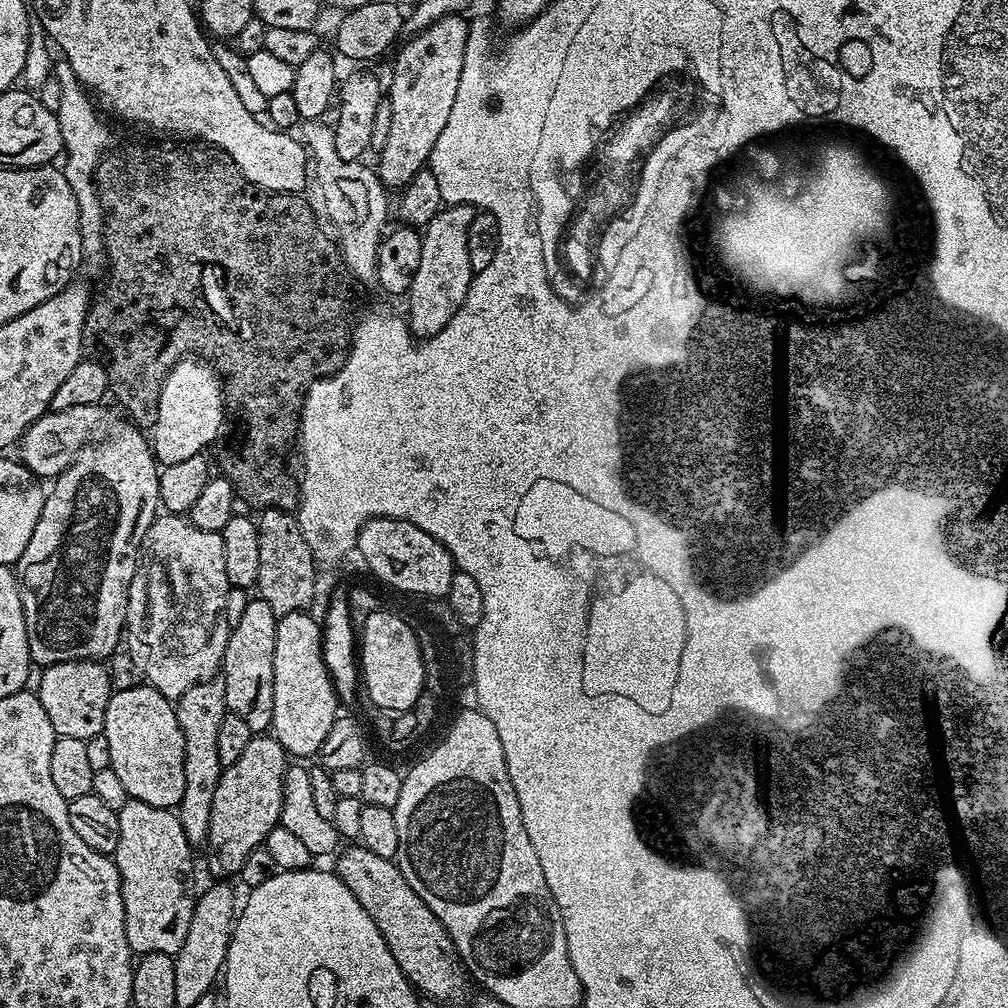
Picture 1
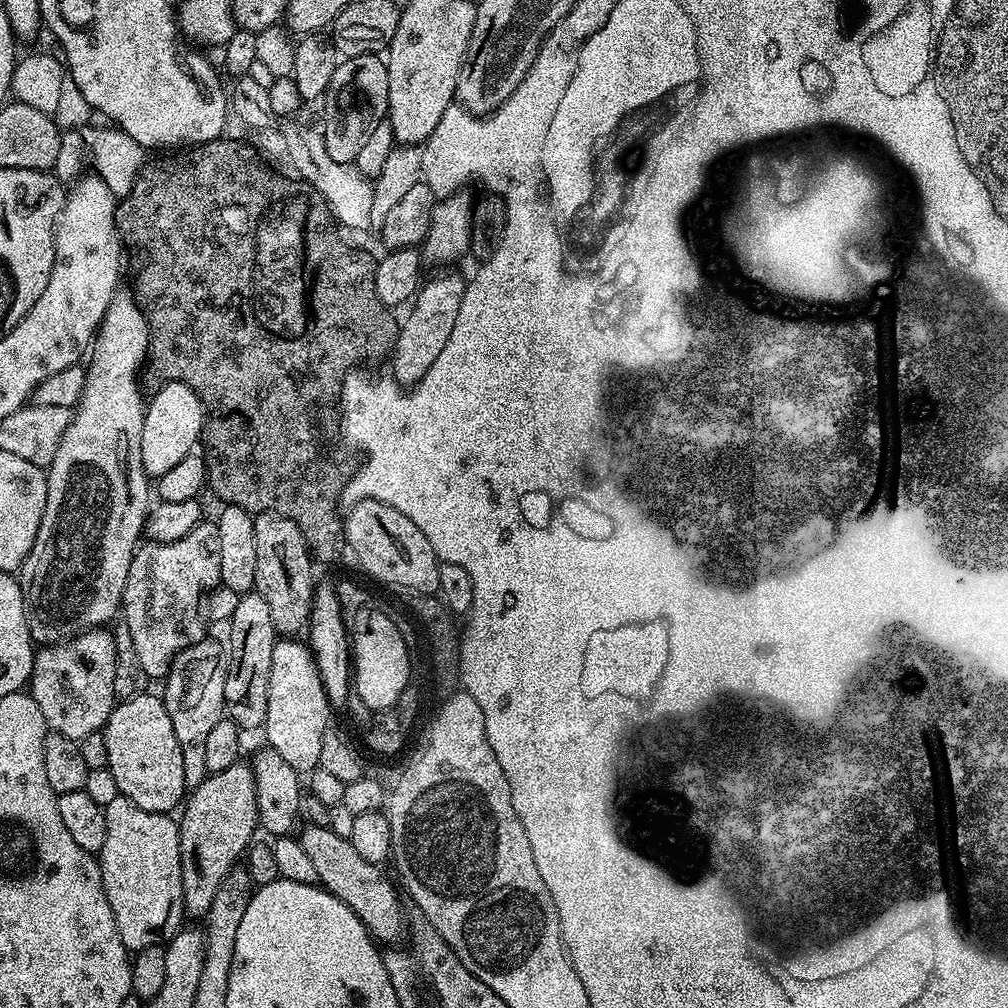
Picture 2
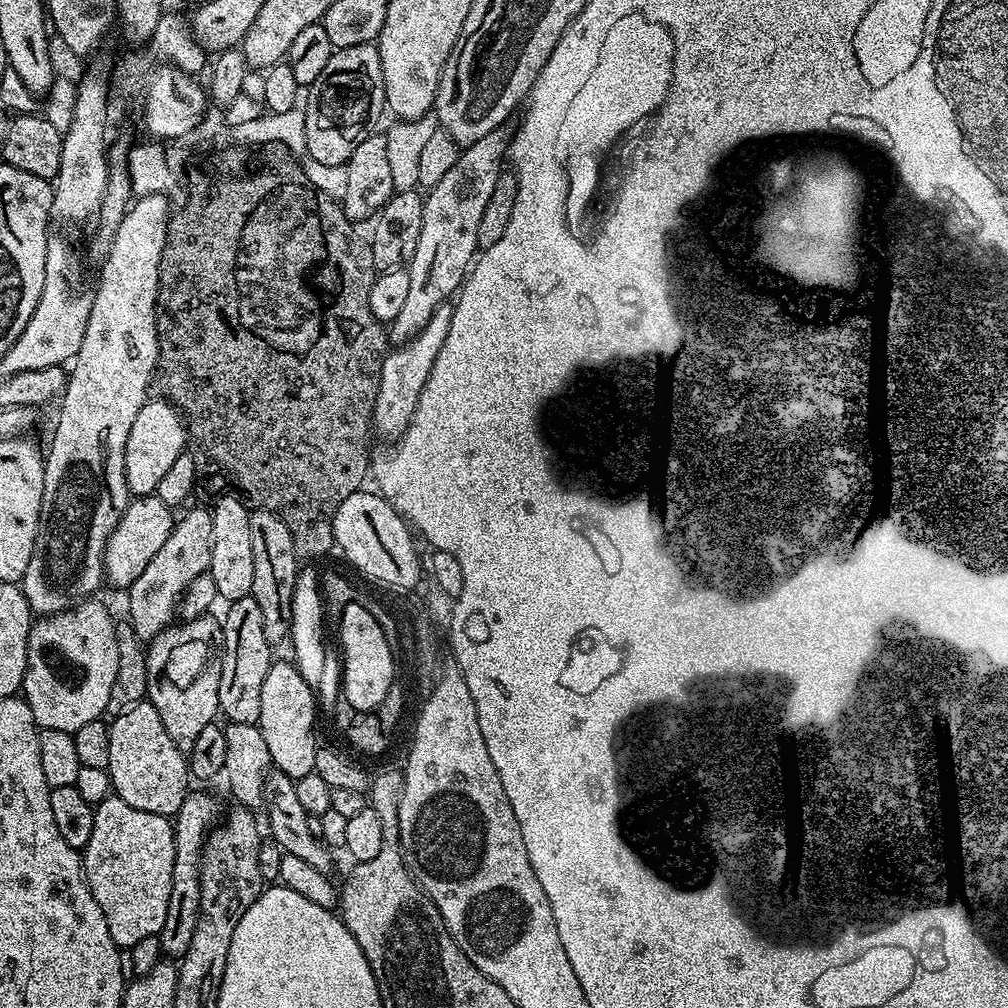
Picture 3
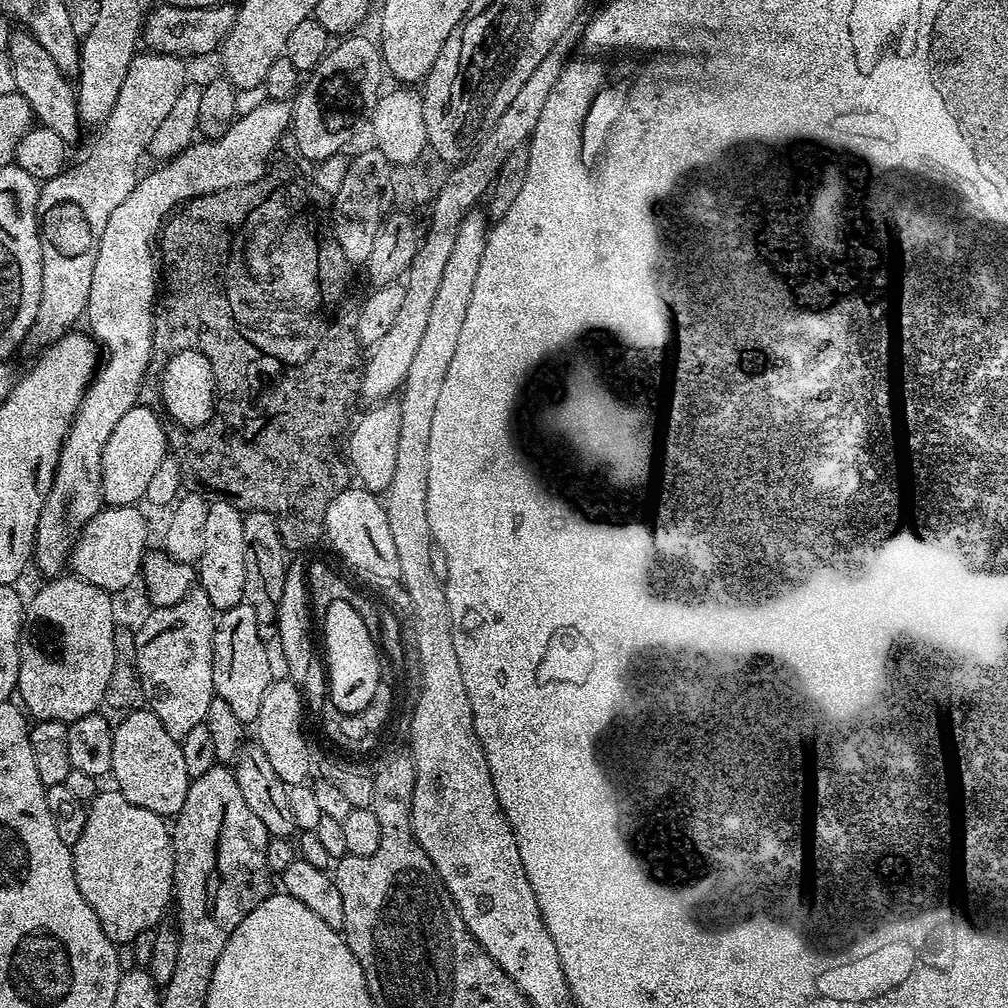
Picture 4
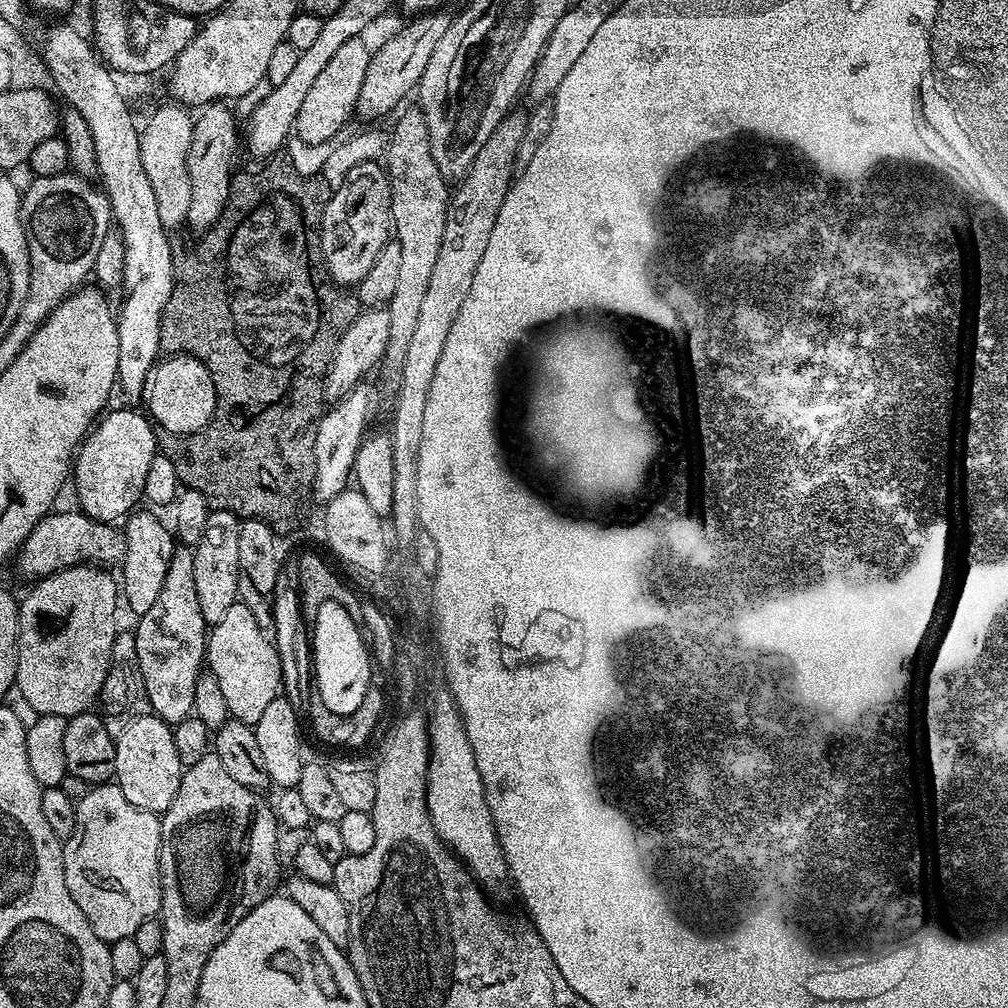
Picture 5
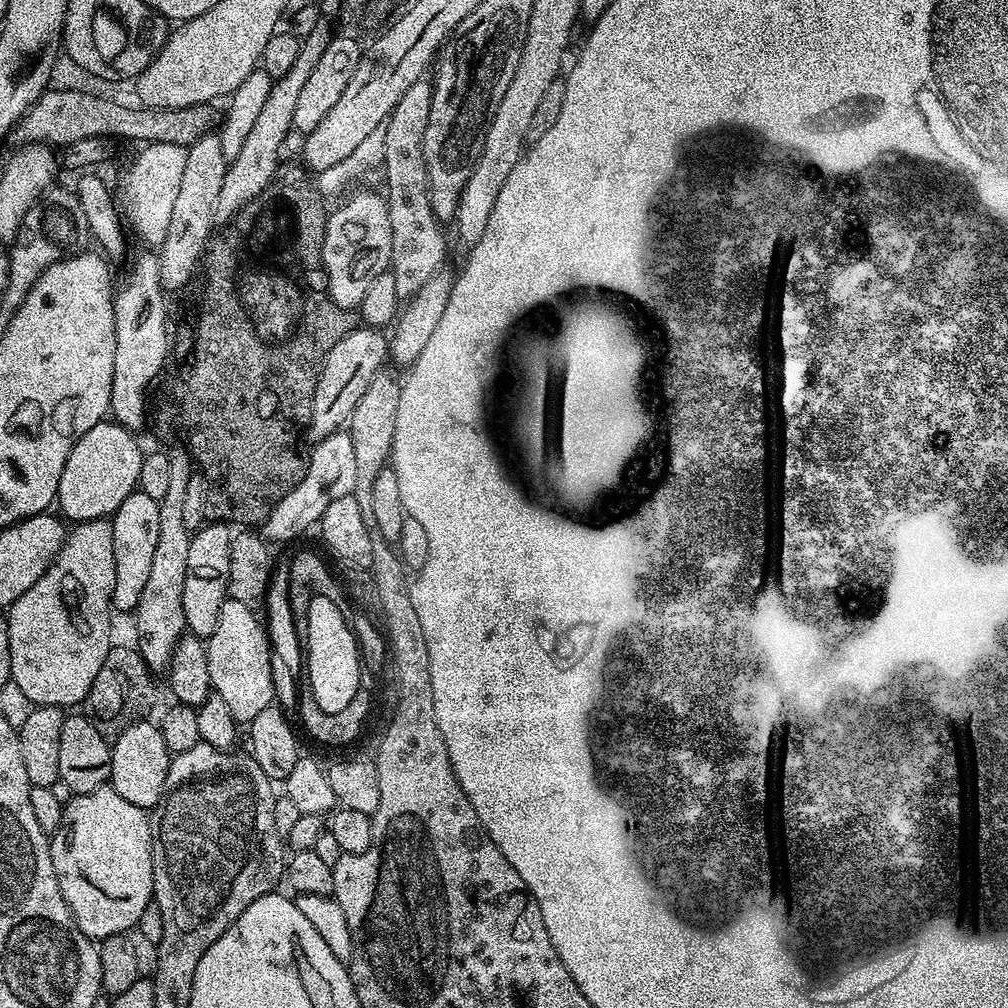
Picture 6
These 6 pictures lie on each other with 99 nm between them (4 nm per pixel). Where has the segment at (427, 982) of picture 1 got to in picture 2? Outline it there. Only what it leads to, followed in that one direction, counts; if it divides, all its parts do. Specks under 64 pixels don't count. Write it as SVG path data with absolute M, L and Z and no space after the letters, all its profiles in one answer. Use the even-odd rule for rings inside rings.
M306 828L304 833L299 833L298 839L302 850L306 850L306 854L314 861L319 883L327 892L334 893L338 899L346 902L346 906L350 906L350 910L358 914L360 921L367 926L377 941L385 940L388 946L395 945L392 943L404 936L404 904L400 901L401 893L397 885L392 885L384 877L385 869L379 864L370 863L353 846L351 840L344 840L338 834L334 834L331 828Z

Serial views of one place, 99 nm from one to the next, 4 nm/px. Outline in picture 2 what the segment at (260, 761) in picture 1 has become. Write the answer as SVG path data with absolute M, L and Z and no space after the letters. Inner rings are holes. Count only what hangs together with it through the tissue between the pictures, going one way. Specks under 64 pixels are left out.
M244 763L205 776L198 787L191 789L183 805L184 817L179 817L178 823L185 917L193 916L200 921L207 917L210 906L214 906L218 886L245 859L248 846L257 835L260 805L256 774L251 763Z

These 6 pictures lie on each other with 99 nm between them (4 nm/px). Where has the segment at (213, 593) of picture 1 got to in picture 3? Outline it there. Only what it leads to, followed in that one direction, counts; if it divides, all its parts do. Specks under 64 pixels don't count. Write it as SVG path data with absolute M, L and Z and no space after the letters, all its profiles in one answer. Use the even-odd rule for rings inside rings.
M207 507L192 508L172 526L170 538L166 538L162 550L150 558L146 570L126 589L128 596L127 619L131 620L136 637L150 642L163 628L173 623L174 613L191 583L201 579L210 566L210 554L214 546L212 513Z

